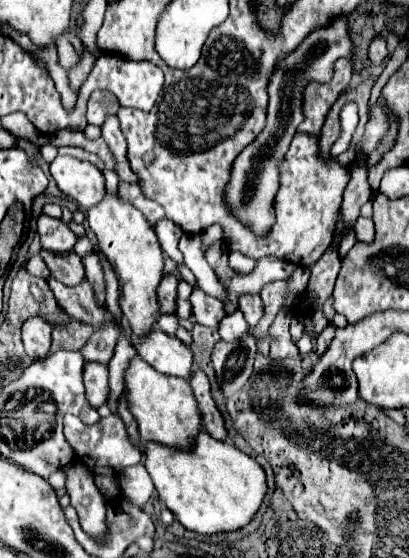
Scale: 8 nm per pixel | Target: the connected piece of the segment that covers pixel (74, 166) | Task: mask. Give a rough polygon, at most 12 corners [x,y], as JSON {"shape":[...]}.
{"shape":[[71,156],[51,162],[59,190],[85,210],[105,198],[103,172]]}

